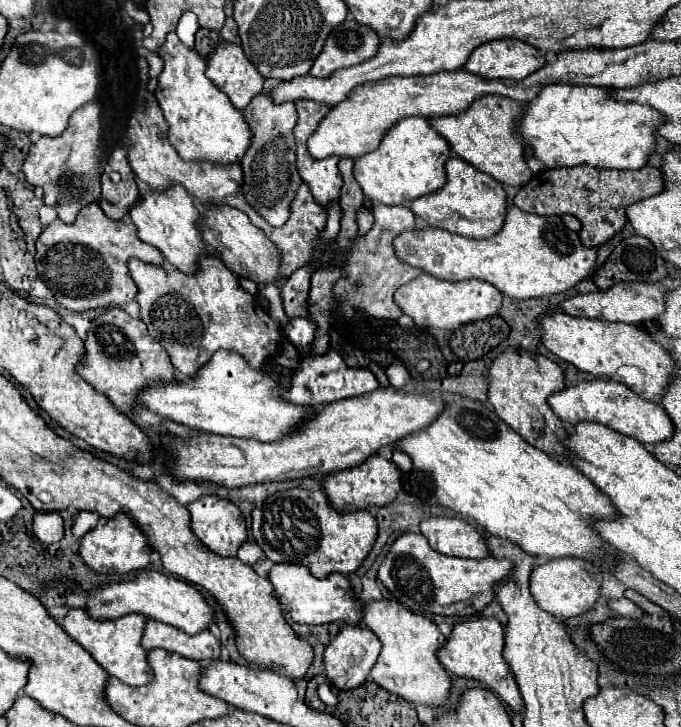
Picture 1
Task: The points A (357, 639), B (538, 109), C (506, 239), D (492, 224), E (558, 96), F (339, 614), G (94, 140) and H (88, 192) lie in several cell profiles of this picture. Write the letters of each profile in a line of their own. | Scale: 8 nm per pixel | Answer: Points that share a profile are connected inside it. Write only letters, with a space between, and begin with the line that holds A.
A
B E
C
D
F
G H

